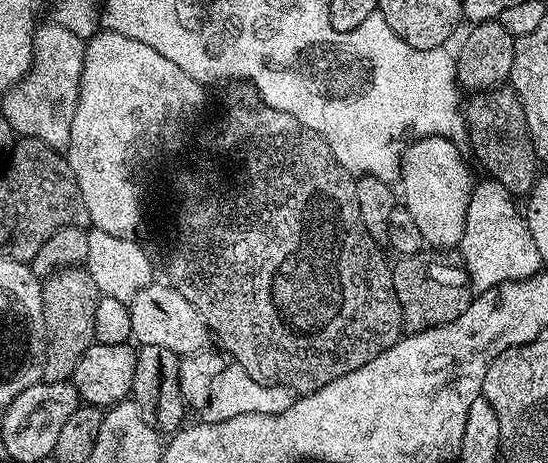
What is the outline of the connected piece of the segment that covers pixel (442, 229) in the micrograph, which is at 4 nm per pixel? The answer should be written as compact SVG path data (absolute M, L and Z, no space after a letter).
M421 137L407 148L402 159L402 172L400 174L400 186L406 196L404 207L416 219L420 226L420 235L424 235L426 245L431 250L450 249L458 247L464 237L466 220L468 219L468 207L472 180L470 181L470 169L462 158L462 153L457 149L455 142L449 137Z

